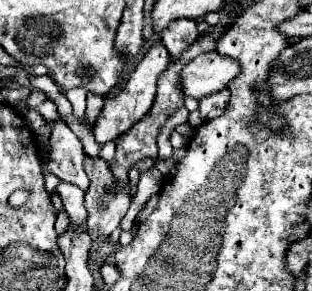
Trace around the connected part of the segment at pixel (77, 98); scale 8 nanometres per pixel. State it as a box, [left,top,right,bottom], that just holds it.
[65,88,87,116]

